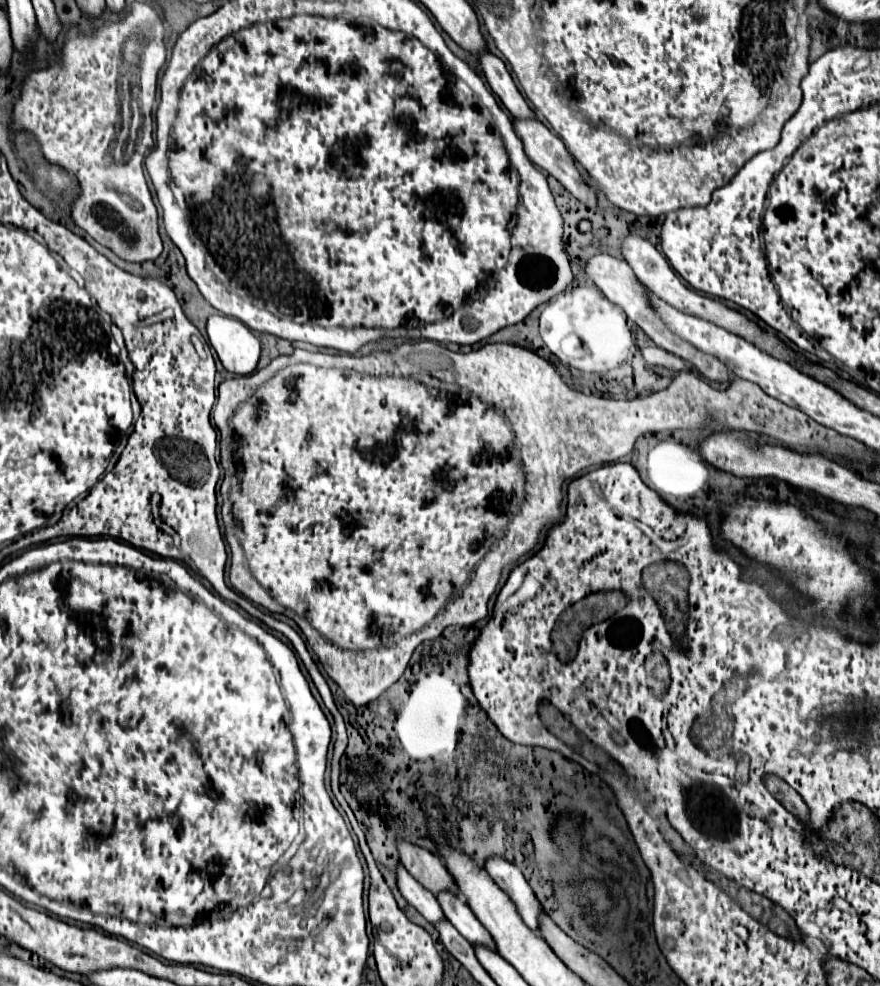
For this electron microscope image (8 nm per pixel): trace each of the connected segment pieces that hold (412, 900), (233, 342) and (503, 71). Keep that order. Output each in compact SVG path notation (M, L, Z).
M399 865L399 871L397 871L397 887L401 895L407 899L407 903L413 905L429 923L437 925L445 919L443 909L437 903L437 899L425 887L419 887L419 883L411 879L411 875L403 869L403 865Z
M211 315L207 321L209 343L219 355L223 367L237 375L247 375L257 367L259 341L239 319Z
M481 51L477 57L487 83L491 85L493 93L501 99L501 103L507 107L507 111L515 117L535 117L535 113L527 107L523 95L515 87L505 63L489 51Z

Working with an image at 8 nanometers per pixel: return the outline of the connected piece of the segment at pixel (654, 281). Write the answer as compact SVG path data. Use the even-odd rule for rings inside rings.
M629 233L623 239L623 243L621 243L621 253L623 253L623 259L627 261L627 265L633 269L633 273L639 277L639 281L643 281L647 287L653 287L655 295L659 295L663 301L671 303L673 307L679 307L681 311L699 315L699 317L703 317L703 319L707 319L707 321L711 321L711 323L715 323L715 325L719 325L719 327L723 327L723 329L739 335L739 337L745 337L749 343L755 343L755 347L759 347L761 351L765 351L765 353L769 353L769 355L773 355L773 357L777 357L781 361L791 363L791 355L793 353L787 349L787 345L775 333L763 331L757 323L749 321L743 313L739 313L735 309L729 309L723 303L719 303L719 301L715 301L711 297L699 295L697 291L693 291L687 285L683 285L679 281L679 277L675 275L675 271L671 269L671 265L665 261L665 257L647 239L639 237L637 233Z

